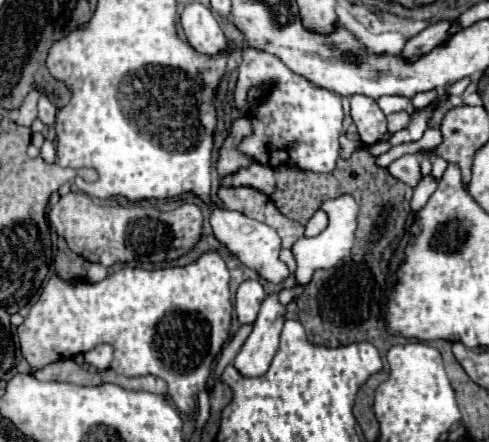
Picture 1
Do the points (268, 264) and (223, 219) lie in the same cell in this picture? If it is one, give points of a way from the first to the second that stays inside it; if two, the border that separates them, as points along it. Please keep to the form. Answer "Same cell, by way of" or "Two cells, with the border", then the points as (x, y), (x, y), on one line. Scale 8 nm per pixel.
Same cell, by way of (242, 245)

